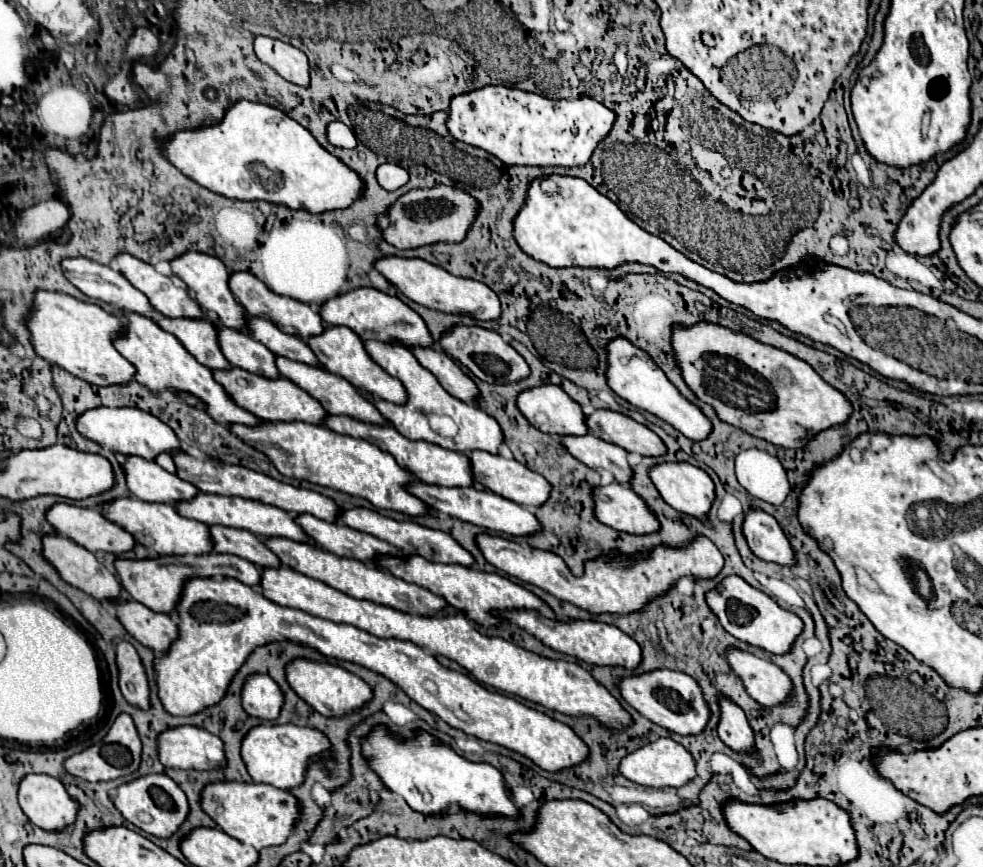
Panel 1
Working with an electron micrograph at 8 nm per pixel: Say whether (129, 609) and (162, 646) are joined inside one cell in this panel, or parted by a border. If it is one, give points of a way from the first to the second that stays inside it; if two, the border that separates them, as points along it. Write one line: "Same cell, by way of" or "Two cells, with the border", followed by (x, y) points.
Same cell, by way of (136, 628)

